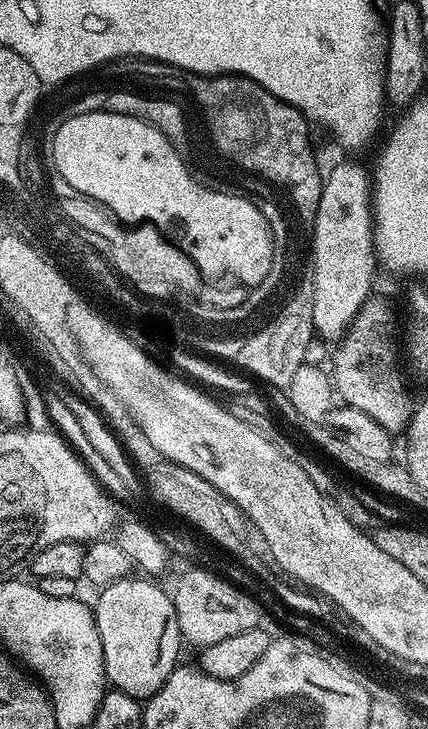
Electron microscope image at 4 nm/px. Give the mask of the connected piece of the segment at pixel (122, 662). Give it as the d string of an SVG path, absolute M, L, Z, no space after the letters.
M121 578L99 589L94 613L104 655L104 674L113 689L144 702L178 667L182 637L171 595L151 579Z

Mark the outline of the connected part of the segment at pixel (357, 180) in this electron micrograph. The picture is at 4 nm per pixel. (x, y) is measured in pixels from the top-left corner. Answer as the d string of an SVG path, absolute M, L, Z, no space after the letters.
M340 164L327 173L321 190L312 234L312 272L314 292L313 326L325 341L339 341L368 297L373 295L372 275L378 272L374 247L374 221L370 172L360 164Z

